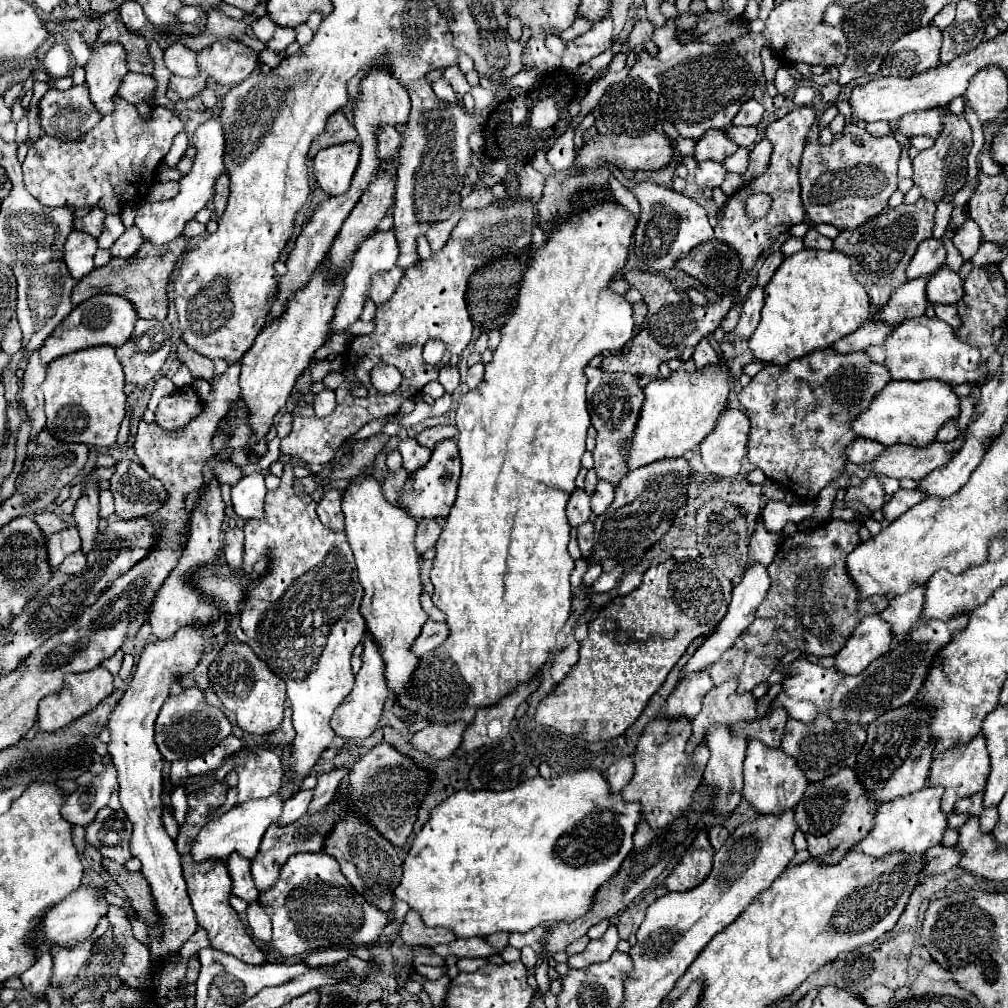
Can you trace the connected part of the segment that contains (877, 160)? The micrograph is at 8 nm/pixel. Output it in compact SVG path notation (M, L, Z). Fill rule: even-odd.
M848 125L844 129L844 137L836 139L830 145L820 143L806 143L802 161L800 161L800 187L802 187L802 203L806 209L806 215L812 223L830 223L838 229L852 229L870 217L878 215L888 207L890 195L896 191L896 177L898 177L898 155L900 145L898 141L890 137L870 137L864 127ZM854 139L862 139L862 145L856 145Z

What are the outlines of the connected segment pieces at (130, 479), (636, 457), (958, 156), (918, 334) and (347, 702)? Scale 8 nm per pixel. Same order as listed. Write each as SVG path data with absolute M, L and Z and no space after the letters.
M122 459L114 465L114 473L110 477L110 491L116 501L116 515L120 515L122 519L136 519L136 517L148 515L148 513L160 509L160 503L166 501L166 489L162 485L162 481L148 475L142 465L134 463L130 459Z
M718 363L696 369L694 373L674 371L672 377L664 381L650 381L644 387L644 403L634 427L634 435L622 449L628 469L638 469L660 459L684 457L686 451L700 445L710 433L712 425L716 425L728 391L728 371Z
M948 105L940 107L946 115L944 127L934 143L934 147L924 149L912 159L914 165L914 183L922 189L922 197L928 197L930 201L940 201L946 193L956 193L964 187L964 177L966 177L966 157L972 147L972 131L966 119L958 119L952 115Z
M928 317L904 321L904 325L898 325L882 345L872 345L864 353L870 357L872 363L884 365L890 371L892 379L938 379L950 385L958 385L980 381L988 371L976 347L968 347L962 341L958 341L954 329L948 323Z
M366 633L364 641L364 651L362 651L362 667L360 671L356 673L356 687L352 689L352 693L340 703L340 707L336 709L334 717L332 717L332 729L336 731L336 735L348 739L348 737L370 737L380 721L380 715L382 715L382 707L386 703L386 699L390 697L390 689L386 685L386 671L384 671L384 661L382 661L382 655L380 655L380 645L372 639L370 633Z

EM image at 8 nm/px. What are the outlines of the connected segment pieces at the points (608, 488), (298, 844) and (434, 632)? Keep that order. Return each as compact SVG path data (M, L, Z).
M598 481L596 491L592 493L592 511L596 515L602 515L614 499L614 487L608 481Z
M324 809L320 813L306 813L302 815L298 821L294 821L292 825L288 827L278 827L278 825L272 825L272 829L268 829L268 833L264 833L264 841L260 845L260 851L258 855L252 859L252 879L254 879L254 885L260 893L264 893L266 889L270 889L278 879L280 879L280 869L282 865L286 863L286 859L294 853L316 853L316 851L322 851L322 845L324 845L324 837L328 835L330 831L330 825L332 825L332 811L330 809Z
M426 621L420 635L416 637L414 645L412 645L412 653L414 655L424 655L432 649L436 649L440 643L444 643L444 639L448 637L448 627L444 623L434 623L434 621Z

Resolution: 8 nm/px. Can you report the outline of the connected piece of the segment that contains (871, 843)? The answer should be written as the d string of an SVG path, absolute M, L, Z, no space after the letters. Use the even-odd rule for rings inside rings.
M926 787L916 793L910 793L908 797L898 797L896 801L888 801L888 805L880 805L876 811L874 827L850 851L860 851L872 855L874 859L882 859L884 855L898 851L906 855L924 853L932 845L938 845L938 841L946 831L946 819L948 819L948 815L940 811L942 793L944 787Z

